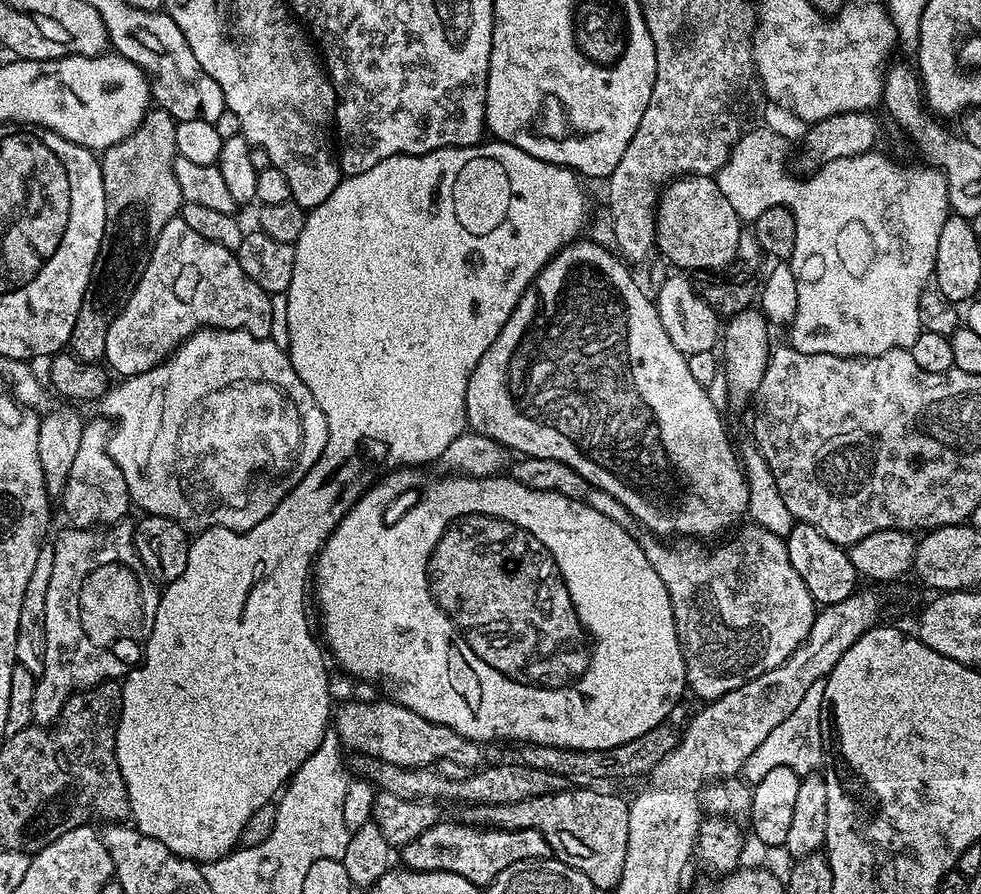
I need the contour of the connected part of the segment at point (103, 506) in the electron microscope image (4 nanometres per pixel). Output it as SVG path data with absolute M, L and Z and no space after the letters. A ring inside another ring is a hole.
M104 418L95 419L89 419L82 430L82 442L78 442L78 454L74 454L62 497L64 512L77 528L115 525L125 519L124 515L130 509L126 478L108 452L109 421Z

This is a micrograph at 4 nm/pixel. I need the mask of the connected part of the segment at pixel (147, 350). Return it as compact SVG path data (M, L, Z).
M182 219L171 220L162 226L136 288L108 324L104 360L113 373L127 378L163 364L202 328L243 330L269 339L271 300L269 293L246 278L233 249L206 242Z

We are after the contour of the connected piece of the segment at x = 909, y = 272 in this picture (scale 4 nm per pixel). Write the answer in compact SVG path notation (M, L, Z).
M758 126L753 132L745 131L740 137L739 144L733 148L727 162L722 165L714 179L717 186L721 188L722 194L731 198L772 196L773 205L787 206L792 210L792 217L796 223L796 245L790 267L798 282L798 310L790 325L790 331L792 331L790 347L802 354L834 354L835 356L881 356L886 350L895 348L911 350L922 331L919 318L919 296L924 290L924 285L933 279L938 254L938 238L942 234L942 226L948 221L950 215L946 178L943 171L929 166L903 168L902 165L895 164L890 157L883 156L880 150L873 150L850 158L838 158L834 162L815 169L809 175L812 176L809 180L795 180L788 173L788 164L784 161L788 156L788 148L790 148L789 141L784 140L765 126Z

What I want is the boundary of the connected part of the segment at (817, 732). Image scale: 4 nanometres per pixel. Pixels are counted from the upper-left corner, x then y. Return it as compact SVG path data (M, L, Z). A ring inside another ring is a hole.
M821 681L808 688L800 705L782 720L760 744L759 748L748 756L741 769L743 779L754 786L762 782L771 770L788 768L801 776L811 775L822 760L822 718L824 719L824 686Z

